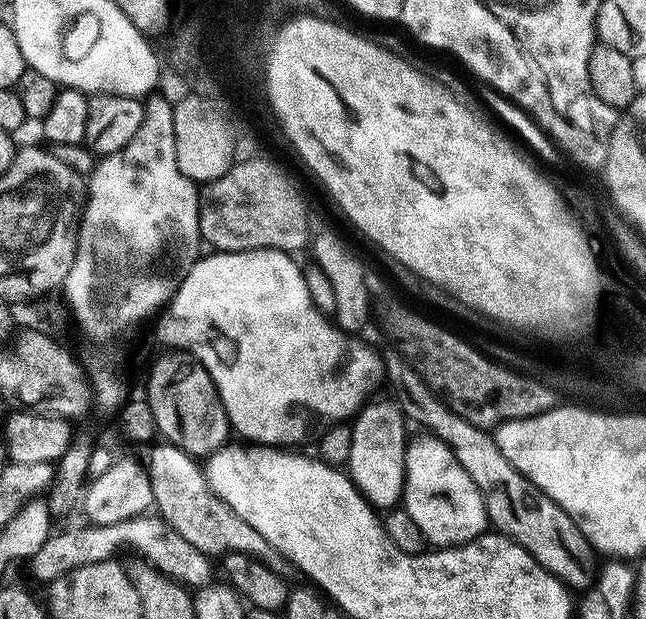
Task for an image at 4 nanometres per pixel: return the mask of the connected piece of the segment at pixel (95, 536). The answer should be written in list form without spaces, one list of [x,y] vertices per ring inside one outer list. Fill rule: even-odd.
[[[155,515],[135,516],[126,522],[114,522],[113,524],[85,523],[83,527],[68,528],[65,532],[58,533],[57,531],[49,535],[42,550],[38,550],[30,558],[34,579],[51,582],[60,576],[68,575],[78,566],[90,566],[94,562],[111,560],[117,555],[116,551],[125,545],[134,548],[139,557],[154,565],[163,576],[170,576],[179,584],[200,586],[209,579],[209,557],[204,556],[194,546],[190,546],[190,543],[186,542],[181,534],[176,533],[174,529],[166,525],[164,520]]]

